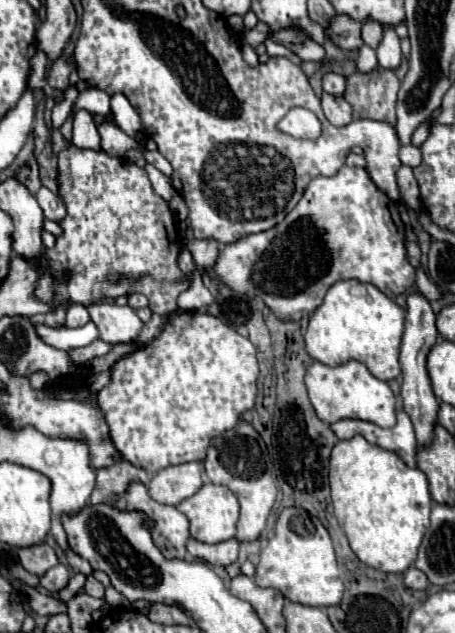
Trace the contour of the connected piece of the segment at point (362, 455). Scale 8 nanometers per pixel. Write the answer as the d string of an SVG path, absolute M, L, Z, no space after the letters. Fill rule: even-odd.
M357 434L349 440L341 440L339 444L335 444L329 462L329 484L337 522L343 526L349 546L361 562L381 572L405 572L409 566L413 566L423 534L429 528L431 512L427 476L419 468L411 470L405 462L401 462L395 452L371 446L363 436Z

